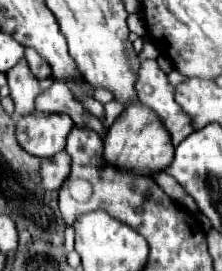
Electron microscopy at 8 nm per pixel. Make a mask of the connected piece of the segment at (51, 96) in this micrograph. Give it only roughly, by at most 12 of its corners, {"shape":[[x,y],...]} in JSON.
{"shape":[[64,83],[38,95],[36,111],[66,113],[76,125],[86,121],[98,133],[102,123],[90,117]]}

